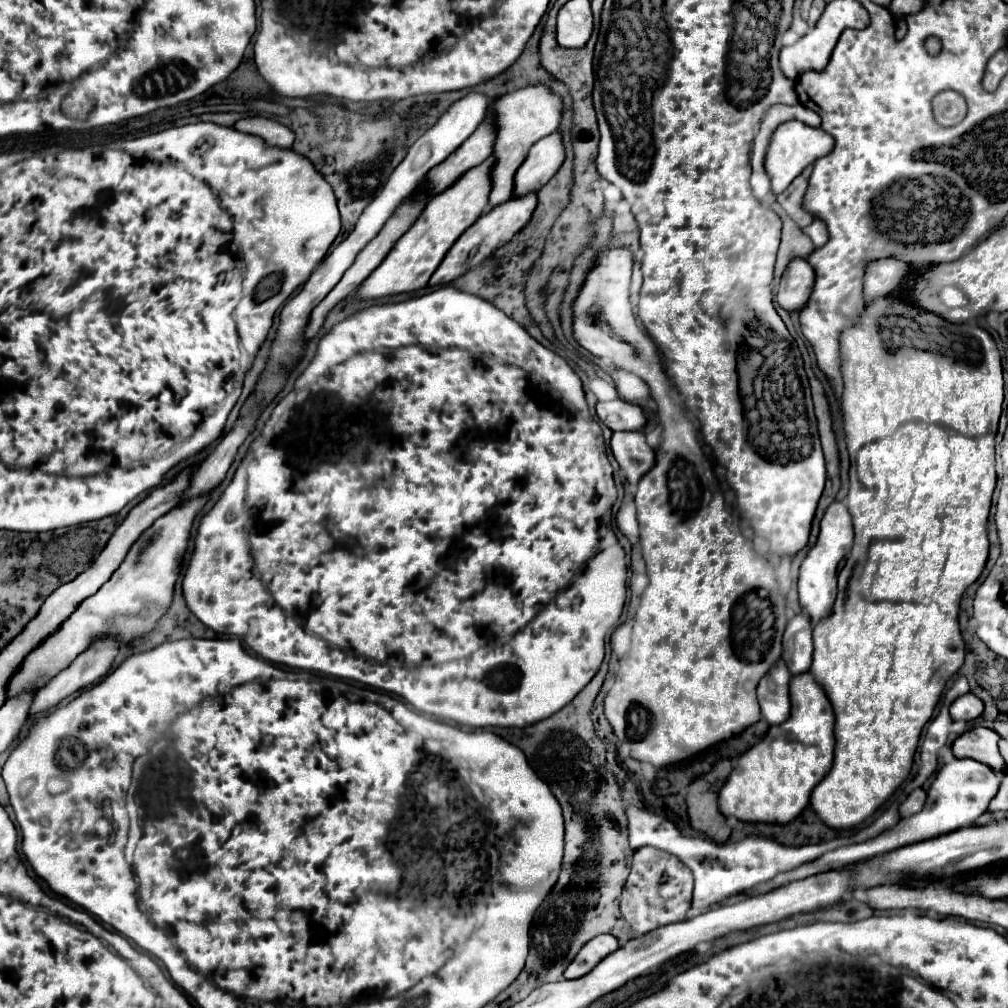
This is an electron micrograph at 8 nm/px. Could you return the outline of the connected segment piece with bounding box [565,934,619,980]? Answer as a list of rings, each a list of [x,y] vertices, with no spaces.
[[[601,934],[593,940],[589,940],[579,954],[575,956],[575,960],[569,964],[569,968],[565,970],[565,978],[573,980],[573,978],[581,978],[583,974],[591,972],[605,956],[609,956],[611,952],[615,952],[619,948],[619,942],[615,936],[611,934]]]

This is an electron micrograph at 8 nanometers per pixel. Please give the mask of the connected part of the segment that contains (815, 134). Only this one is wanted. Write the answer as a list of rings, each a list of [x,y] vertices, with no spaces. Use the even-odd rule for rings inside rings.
[[[797,120],[779,124],[775,128],[775,132],[771,134],[771,140],[767,146],[767,156],[765,156],[765,172],[771,178],[773,194],[781,194],[793,182],[793,178],[797,178],[801,174],[801,170],[805,166],[827,156],[831,152],[831,148],[833,148],[833,138],[827,136],[821,127],[813,128],[803,122],[797,122]]]

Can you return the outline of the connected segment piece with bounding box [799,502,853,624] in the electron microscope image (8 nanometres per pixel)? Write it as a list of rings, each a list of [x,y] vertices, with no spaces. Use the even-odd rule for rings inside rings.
[[[833,502],[829,504],[829,508],[821,518],[821,528],[815,546],[807,552],[807,558],[801,562],[799,568],[799,600],[803,614],[809,614],[813,624],[829,616],[833,610],[833,602],[837,596],[837,568],[839,562],[847,558],[851,546],[853,546],[853,524],[849,508],[845,502]]]

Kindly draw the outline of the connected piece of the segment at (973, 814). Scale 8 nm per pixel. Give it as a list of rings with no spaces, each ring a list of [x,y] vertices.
[[[955,758],[953,762],[945,764],[927,794],[927,802],[923,806],[923,810],[915,816],[909,816],[905,820],[899,820],[899,824],[895,828],[889,828],[887,832],[881,832],[879,836],[865,840],[863,844],[851,844],[847,848],[837,848],[835,852],[825,852],[823,856],[819,856],[819,860],[813,860],[811,864],[803,864],[791,872],[781,872],[779,876],[775,876],[775,880],[769,880],[767,884],[755,888],[755,892],[741,892],[745,896],[757,894],[757,892],[767,892],[771,888],[779,888],[783,884],[789,884],[791,880],[803,880],[807,876],[813,876],[815,872],[829,872],[831,868],[843,868],[843,864],[857,864],[859,860],[867,860],[871,856],[881,856],[883,852],[891,852],[891,848],[901,848],[903,844],[915,844],[915,842],[923,842],[947,832],[955,832],[957,828],[965,828],[971,826],[989,806],[989,802],[995,798],[999,784],[1001,784],[1003,774],[1001,772],[993,772],[989,766],[979,764],[975,760],[969,758]]]

